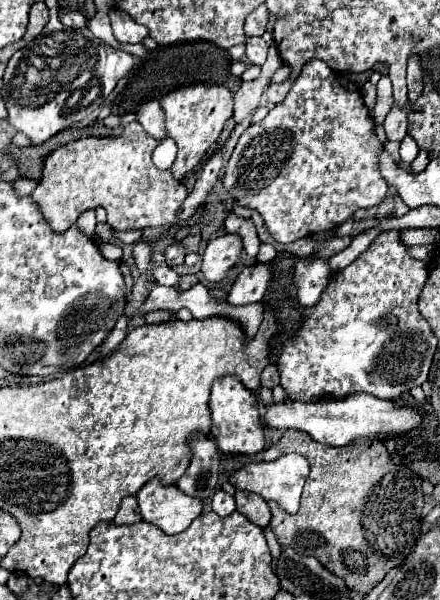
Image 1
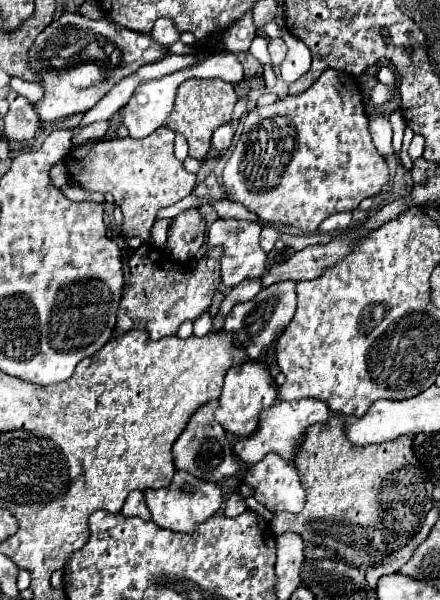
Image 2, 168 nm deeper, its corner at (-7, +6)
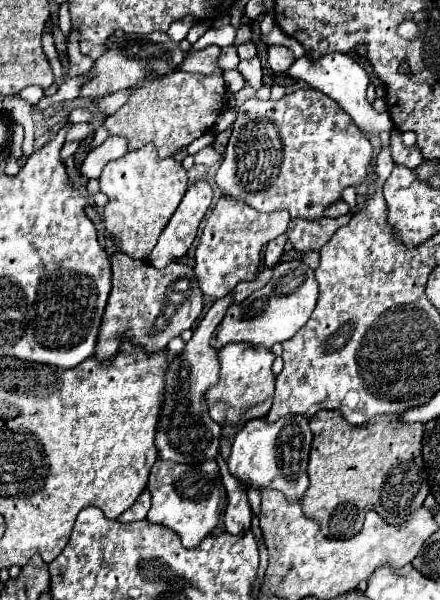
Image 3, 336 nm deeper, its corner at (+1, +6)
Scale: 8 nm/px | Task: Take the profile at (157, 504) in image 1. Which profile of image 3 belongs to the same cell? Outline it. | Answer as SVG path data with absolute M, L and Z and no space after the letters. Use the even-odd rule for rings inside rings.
M156 460L150 470L148 486L152 492L152 508L146 516L148 522L174 530L186 548L196 548L206 536L210 536L226 508L226 488L216 460L208 460L198 466Z

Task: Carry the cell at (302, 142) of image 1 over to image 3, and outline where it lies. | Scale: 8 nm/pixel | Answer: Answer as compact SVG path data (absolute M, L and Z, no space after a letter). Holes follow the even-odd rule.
M302 88L302 90L296 90L292 94L286 94L282 100L278 102L272 102L272 100L258 100L258 98L250 98L246 100L238 110L236 110L236 120L234 120L234 126L232 126L232 136L230 136L230 142L226 146L226 152L224 152L224 160L218 168L218 174L216 174L216 184L218 188L228 194L228 196L234 196L234 198L242 198L244 202L248 202L252 208L256 208L258 212L272 212L272 210L288 210L292 218L322 218L322 212L336 200L340 200L342 196L342 190L346 186L358 186L366 180L366 166L370 164L372 160L372 144L368 142L368 138L364 136L364 132L354 126L352 118L332 100L328 98L326 94L314 90L314 88Z

